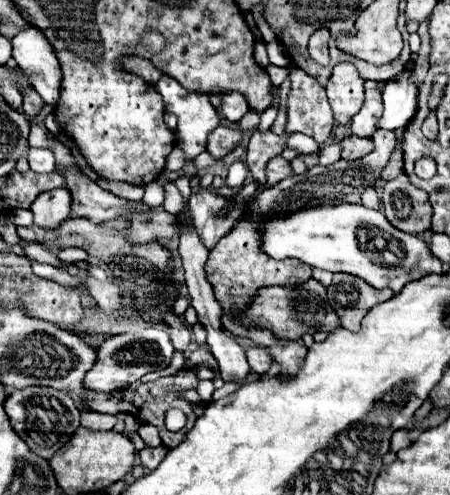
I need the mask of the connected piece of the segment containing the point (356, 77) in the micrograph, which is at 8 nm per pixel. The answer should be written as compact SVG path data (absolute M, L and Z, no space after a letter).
M340 63L334 67L334 73L326 85L326 93L334 111L334 119L340 125L346 125L362 107L364 79L352 63Z

